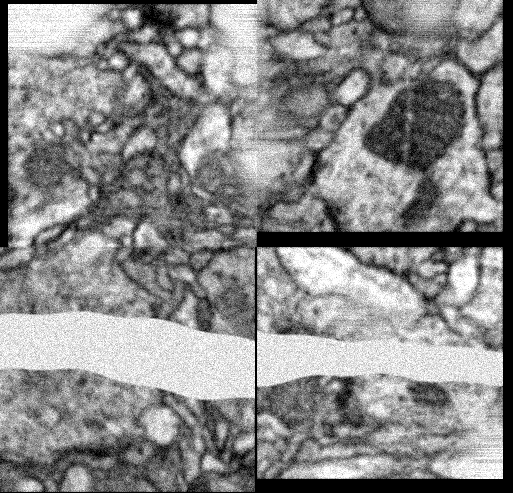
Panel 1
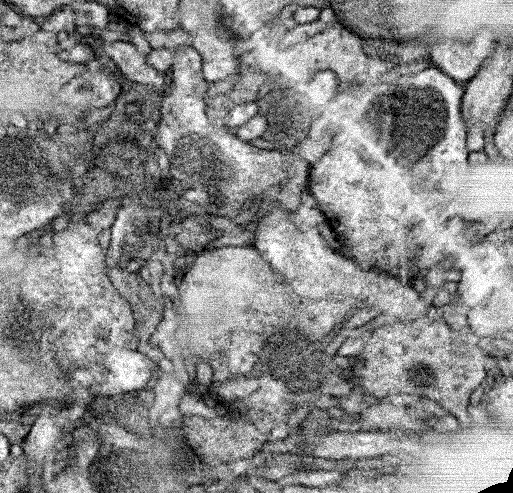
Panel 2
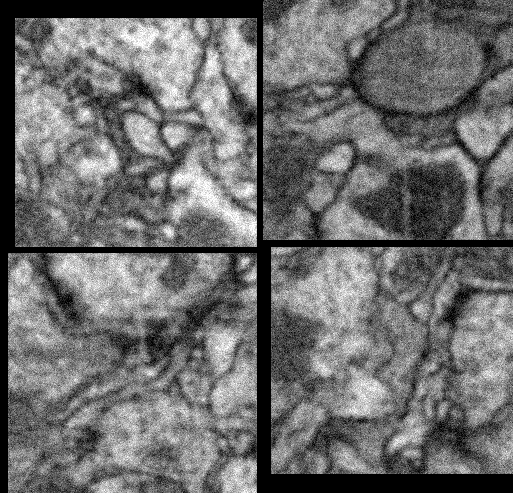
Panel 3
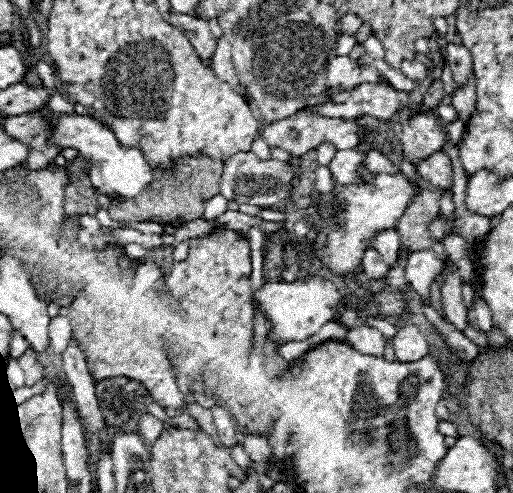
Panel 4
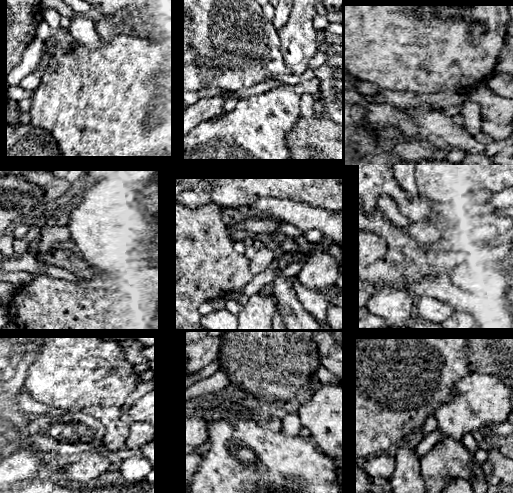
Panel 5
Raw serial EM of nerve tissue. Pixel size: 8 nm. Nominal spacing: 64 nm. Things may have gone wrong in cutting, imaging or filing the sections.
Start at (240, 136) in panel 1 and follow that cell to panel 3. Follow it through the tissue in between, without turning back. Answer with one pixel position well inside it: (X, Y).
(229, 173)

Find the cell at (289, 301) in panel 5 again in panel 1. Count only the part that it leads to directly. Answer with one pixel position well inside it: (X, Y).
(70, 382)

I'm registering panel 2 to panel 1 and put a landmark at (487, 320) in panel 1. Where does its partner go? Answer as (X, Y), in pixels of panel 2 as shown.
(496, 329)

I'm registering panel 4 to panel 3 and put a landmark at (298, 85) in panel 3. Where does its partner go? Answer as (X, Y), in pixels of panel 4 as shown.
(486, 298)

